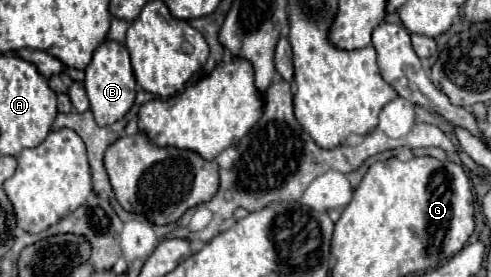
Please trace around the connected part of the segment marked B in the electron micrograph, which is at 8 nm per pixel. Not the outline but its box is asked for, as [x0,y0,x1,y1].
[85,40,135,126]

